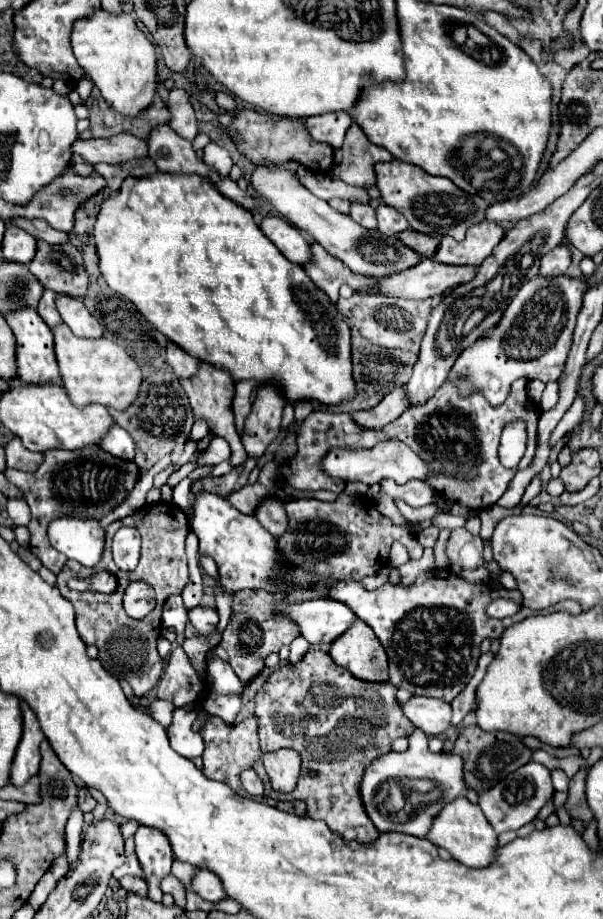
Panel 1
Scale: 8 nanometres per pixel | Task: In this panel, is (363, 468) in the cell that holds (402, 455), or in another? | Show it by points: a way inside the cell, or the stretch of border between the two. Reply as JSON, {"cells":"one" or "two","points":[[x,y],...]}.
{"cells":"one","points":[[382,459]]}

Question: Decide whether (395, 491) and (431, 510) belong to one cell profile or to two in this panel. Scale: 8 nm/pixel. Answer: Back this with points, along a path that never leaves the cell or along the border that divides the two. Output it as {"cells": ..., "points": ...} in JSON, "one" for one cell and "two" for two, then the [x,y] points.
{"cells":"two","points":[[394,499],[404,500],[407,504],[409,504],[409,506],[412,507],[428,506],[429,504],[435,503]]}

